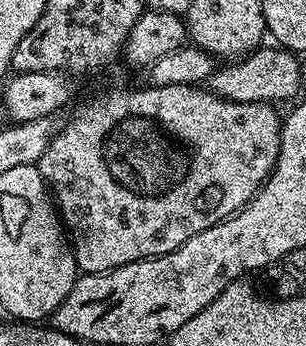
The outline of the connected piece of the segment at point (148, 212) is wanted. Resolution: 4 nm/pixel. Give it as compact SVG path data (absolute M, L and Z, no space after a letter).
M147 85L145 89L114 90L103 98L92 99L63 130L61 127L55 133L44 156L36 163L56 203L56 209L74 252L74 259L82 274L103 274L116 269L117 266L127 266L145 258L159 258L162 254L180 248L184 240L192 240L192 236L212 228L217 222L223 222L225 218L247 206L258 189L266 183L278 159L282 139L282 118L273 110L275 107L271 103L229 102L210 89L198 86Z

